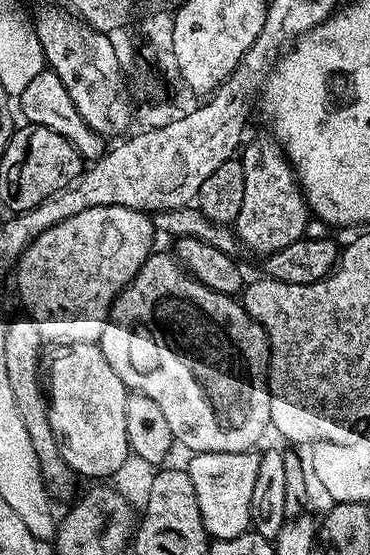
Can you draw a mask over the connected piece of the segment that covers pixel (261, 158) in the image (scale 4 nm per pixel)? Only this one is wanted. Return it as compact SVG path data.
M265 136L258 137L255 141L247 140L241 150L244 203L240 206L240 215L232 226L238 234L239 242L259 255L275 253L288 247L288 243L299 241L305 236L306 224L312 218L310 210L306 208L306 196L302 193L298 178L294 176L290 160L273 136Z

